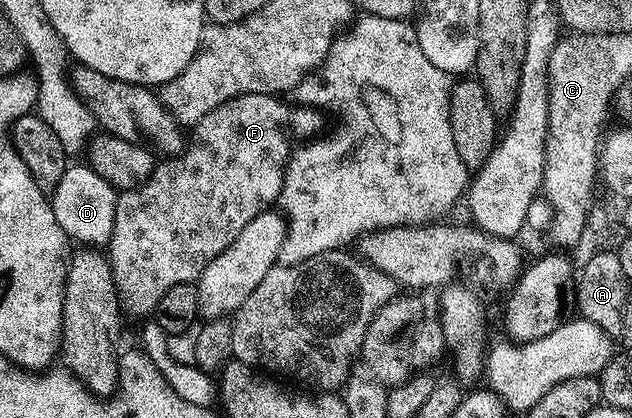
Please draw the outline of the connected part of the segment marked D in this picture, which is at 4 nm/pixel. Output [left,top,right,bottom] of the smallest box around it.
[51,163,118,246]

